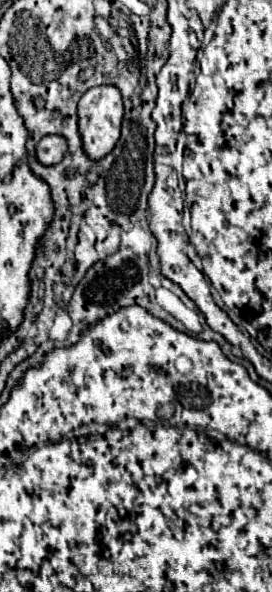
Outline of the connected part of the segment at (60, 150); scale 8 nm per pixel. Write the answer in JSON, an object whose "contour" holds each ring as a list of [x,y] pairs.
{"contour":[[[48,135],[44,137],[38,147],[36,147],[36,159],[42,165],[56,165],[62,161],[66,153],[66,139],[58,137],[58,135]]]}

